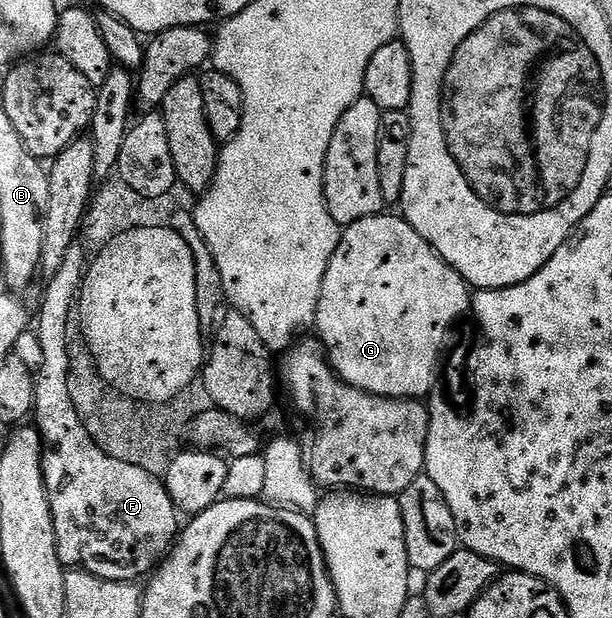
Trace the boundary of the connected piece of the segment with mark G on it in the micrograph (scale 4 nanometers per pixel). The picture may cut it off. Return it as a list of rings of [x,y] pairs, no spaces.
[[[394,213],[394,215],[389,214],[372,215],[363,221],[355,221],[354,223],[348,224],[342,230],[339,245],[331,257],[331,265],[327,265],[327,273],[323,277],[323,289],[321,290],[319,305],[317,306],[315,331],[318,331],[316,334],[323,344],[323,350],[330,365],[333,366],[334,371],[337,373],[337,378],[343,380],[343,382],[349,383],[355,389],[366,391],[372,395],[378,395],[384,399],[411,399],[421,401],[434,394],[439,378],[439,368],[443,363],[443,360],[441,360],[441,346],[445,343],[445,334],[448,333],[449,326],[464,311],[466,314],[470,310],[471,288],[465,282],[465,278],[454,267],[447,265],[447,261],[443,261],[440,253],[426,239],[419,237],[419,233],[415,233],[415,229],[404,217],[397,213]]]

